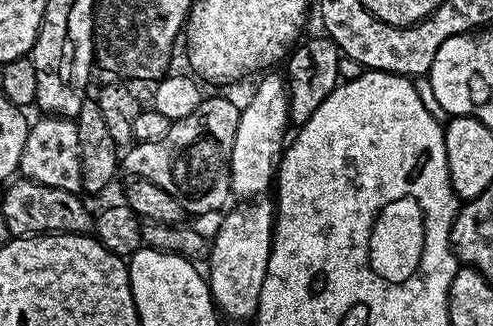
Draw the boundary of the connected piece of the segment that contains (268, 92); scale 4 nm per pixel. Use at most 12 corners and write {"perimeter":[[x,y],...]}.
{"perimeter":[[267,73],[242,104],[231,194],[272,190],[289,128],[287,80]]}

